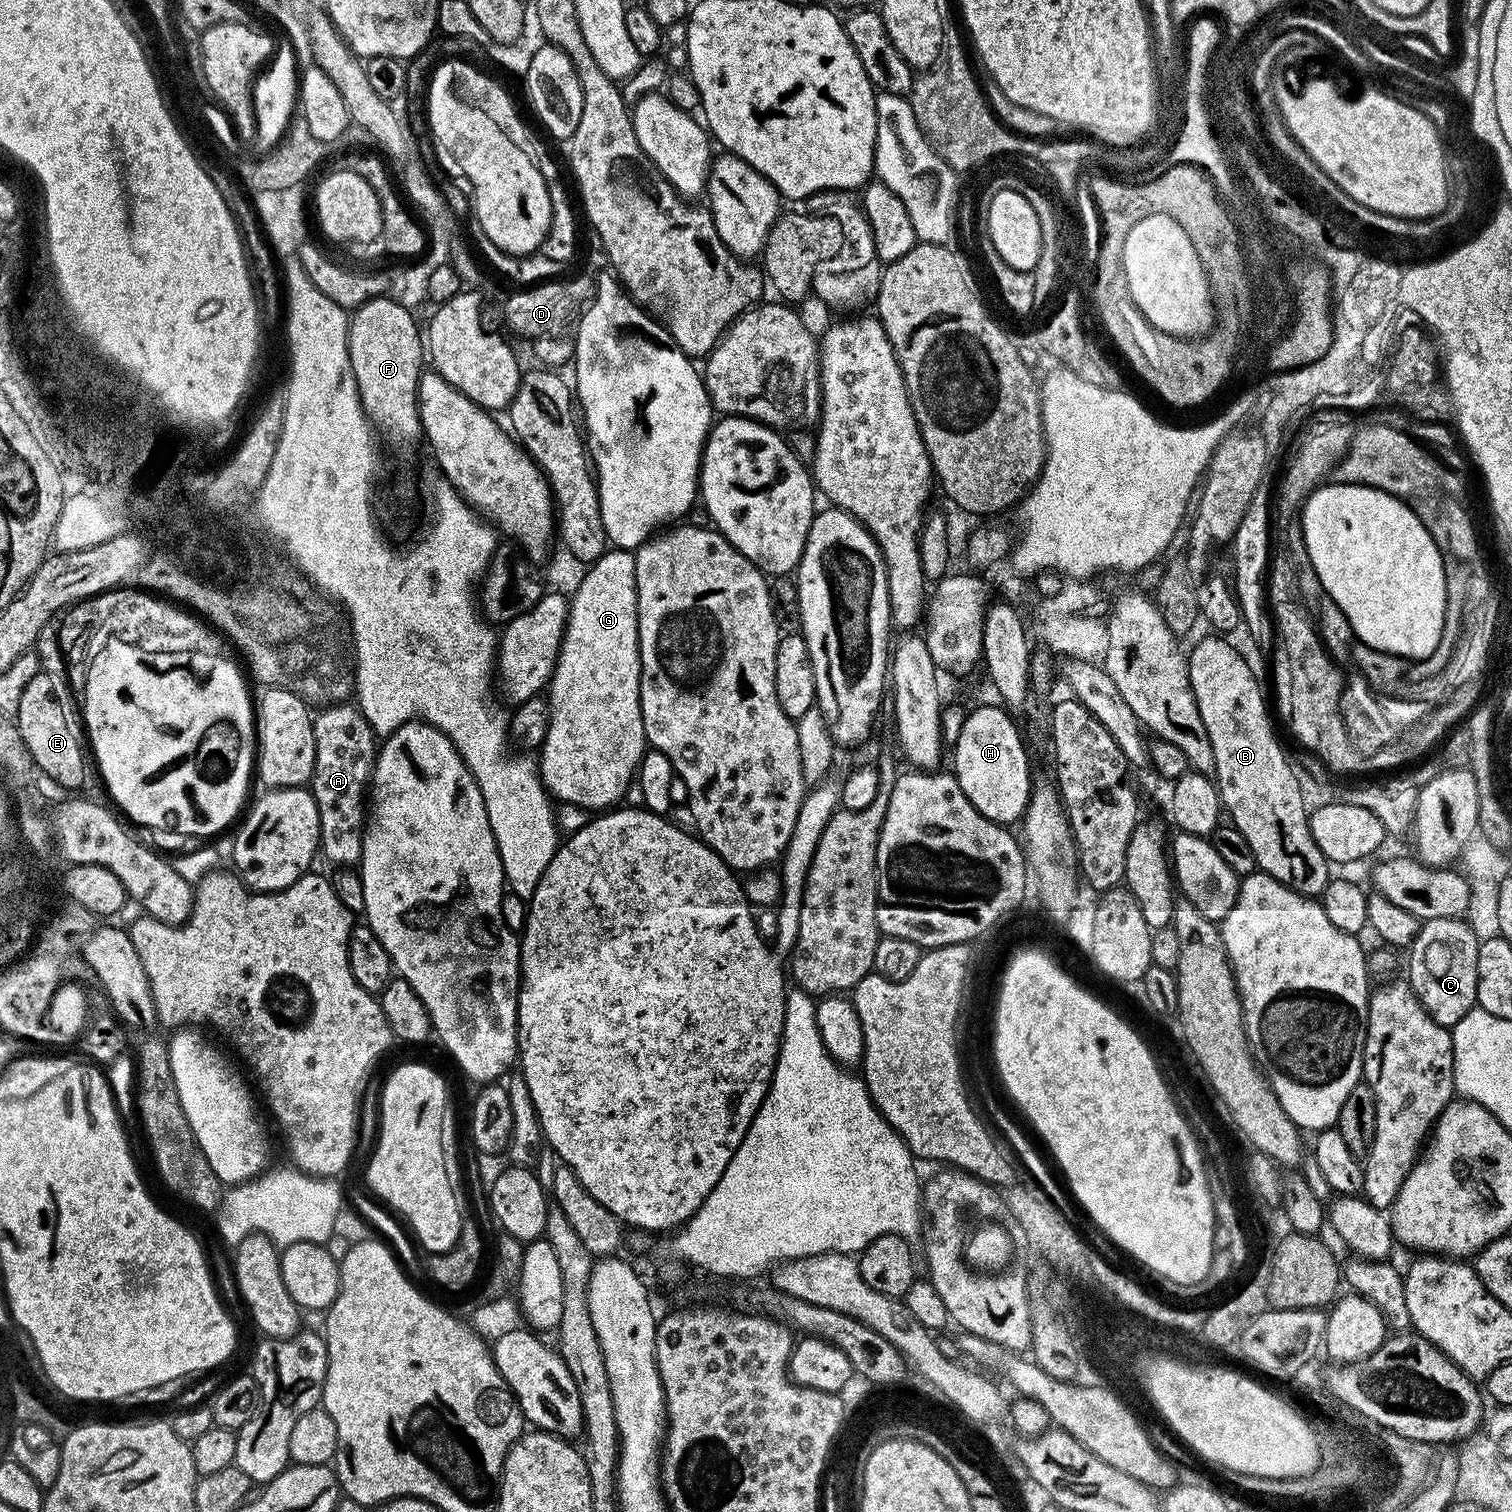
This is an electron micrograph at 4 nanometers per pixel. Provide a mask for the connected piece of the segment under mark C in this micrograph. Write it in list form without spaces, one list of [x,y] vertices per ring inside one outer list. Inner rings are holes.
[[[1434,918],[1421,923],[1408,952],[1410,960],[1406,962],[1406,980],[1420,1004],[1439,1025],[1451,1028],[1477,1005],[1480,944],[1465,919]]]

